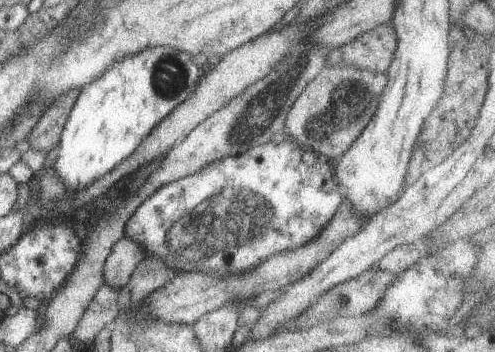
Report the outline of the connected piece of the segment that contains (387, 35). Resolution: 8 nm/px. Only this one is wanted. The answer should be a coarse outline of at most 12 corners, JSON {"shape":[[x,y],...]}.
{"shape":[[384,23],[331,50],[326,65],[382,73],[398,37]]}

